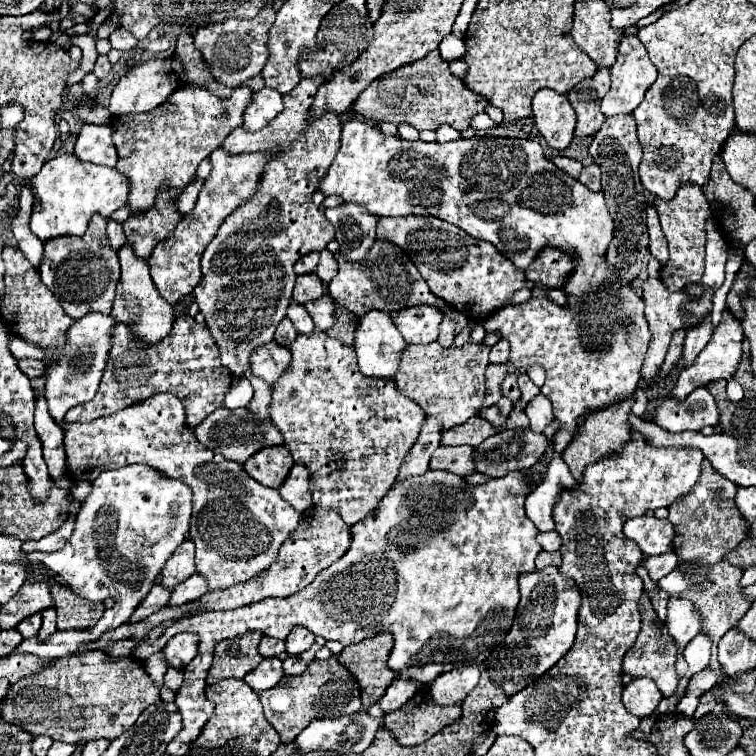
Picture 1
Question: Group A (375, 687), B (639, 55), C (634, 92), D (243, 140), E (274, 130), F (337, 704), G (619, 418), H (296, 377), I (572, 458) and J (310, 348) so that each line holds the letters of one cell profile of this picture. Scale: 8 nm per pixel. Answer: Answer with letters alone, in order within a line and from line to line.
A
B C
D E
F
G I
H J

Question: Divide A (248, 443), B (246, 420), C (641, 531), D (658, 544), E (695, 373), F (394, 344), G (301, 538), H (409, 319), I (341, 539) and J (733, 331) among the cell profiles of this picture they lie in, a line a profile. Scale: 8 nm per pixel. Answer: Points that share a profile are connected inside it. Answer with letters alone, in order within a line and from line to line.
A B
C D
E J
F
G I
H

